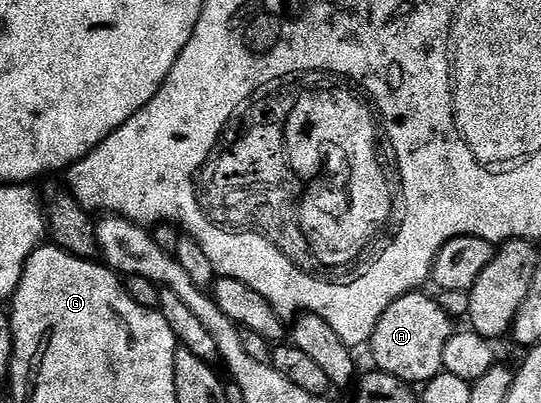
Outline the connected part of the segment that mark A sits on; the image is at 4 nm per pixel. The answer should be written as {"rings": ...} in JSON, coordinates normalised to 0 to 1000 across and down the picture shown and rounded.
{"rings":[[[769,720],[738,734],[704,779],[704,789],[693,801],[693,816],[682,846],[686,883],[693,891],[691,911],[712,928],[726,928],[726,938],[741,938],[750,953],[780,958],[791,953],[799,938],[821,921],[817,881],[823,854],[830,849],[837,826],[837,787],[815,764],[802,732],[787,734],[787,722]]]}

